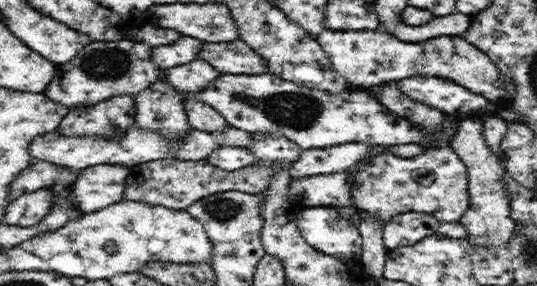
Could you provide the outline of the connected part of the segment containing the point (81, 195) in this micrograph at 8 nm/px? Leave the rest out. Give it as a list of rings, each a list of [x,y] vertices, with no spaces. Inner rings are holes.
[[[102,163],[86,167],[77,173],[73,182],[74,200],[86,212],[94,212],[109,207],[125,198],[126,184],[133,167],[128,164]]]

